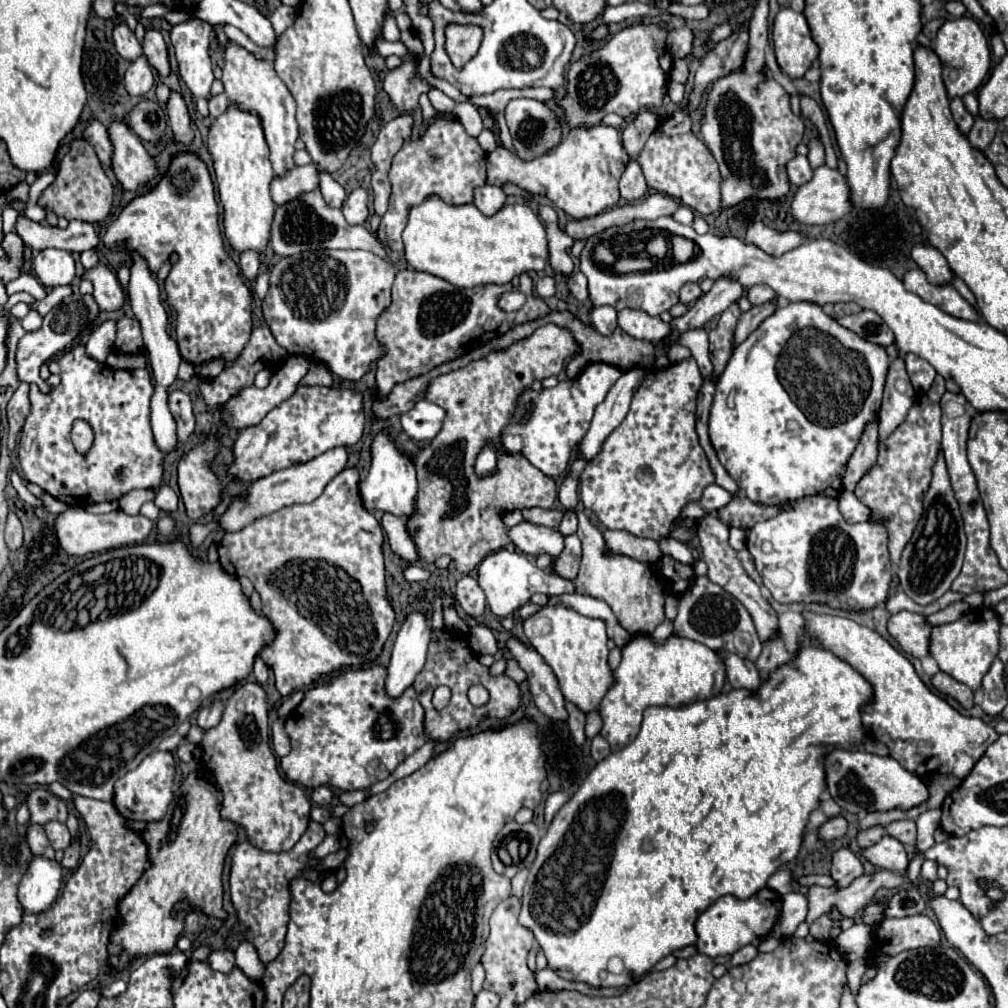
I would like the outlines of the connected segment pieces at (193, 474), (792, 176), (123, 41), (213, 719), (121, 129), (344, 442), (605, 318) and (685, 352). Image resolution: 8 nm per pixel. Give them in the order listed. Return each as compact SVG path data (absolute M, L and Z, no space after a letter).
M215 437L187 451L177 465L177 483L185 503L187 517L197 521L219 505L221 483L209 469L209 459L217 455Z
M795 155L789 163L787 163L787 177L791 181L791 185L795 187L801 187L803 183L807 183L813 175L813 169L807 161L805 155Z
M119 21L113 29L113 43L115 43L117 53L127 61L135 61L141 55L141 43L123 21Z
M213 701L209 705L203 705L199 709L199 715L197 715L197 725L203 727L203 729L215 727L221 721L223 709L225 709L225 703L223 701Z
M113 119L107 127L107 133L113 145L111 169L123 189L135 191L141 183L147 183L155 177L157 169L151 155L145 151L141 139L127 127L125 121Z
M297 387L297 391L271 409L261 423L239 431L233 445L233 463L227 473L241 483L253 483L259 477L285 469L295 463L307 463L333 447L351 447L363 435L363 399L357 391L337 387Z
M595 307L591 311L591 325L601 335L611 335L611 331L617 327L617 309L615 307Z
M671 345L671 347L667 349L667 357L669 357L671 363L679 363L679 361L691 357L691 351L689 351L687 347L683 347L683 345Z

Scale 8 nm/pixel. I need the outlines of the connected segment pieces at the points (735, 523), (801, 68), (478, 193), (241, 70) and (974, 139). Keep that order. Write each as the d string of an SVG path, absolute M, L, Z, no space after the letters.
M743 493L735 497L723 511L719 511L719 519L727 523L727 527L741 527L741 529L751 529L755 523L771 519L779 513L779 505L761 505L751 499L747 499Z
M783 7L773 23L773 47L779 67L793 79L803 77L819 57L819 47L811 37L803 13Z
M481 185L473 191L473 205L483 213L483 215L495 215L505 205L505 193L501 187L495 185Z
M229 43L225 47L223 53L223 85L225 91L217 97L209 99L209 111L211 117L219 117L221 113L227 111L227 107L231 103L235 103L239 109L249 111L253 115L259 117L263 133L265 133L265 141L269 145L269 159L273 163L273 171L275 175L285 175L291 167L295 167L293 163L293 153L295 153L295 141L299 137L299 125L295 119L295 99L289 93L287 85L279 79L279 75L273 69L273 61L269 57L255 57L253 53L249 53L245 47L237 45L237 43Z
M981 115L975 117L975 123L969 131L969 141L973 143L973 147L977 149L985 149L995 137L995 131L997 131L997 121L995 119L983 119Z

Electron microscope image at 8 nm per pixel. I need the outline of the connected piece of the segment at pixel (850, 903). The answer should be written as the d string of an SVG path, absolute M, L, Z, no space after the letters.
M877 871L875 875L861 875L861 877L857 877L851 885L847 885L847 887L819 887L819 885L815 885L815 887L809 887L809 891L807 891L807 903L809 903L809 911L807 911L807 917L805 917L805 921L797 927L797 931L794 933L794 937L797 938L805 938L809 935L809 925L817 919L817 917L821 917L823 913L827 913L827 911L831 911L831 909L837 909L841 915L845 915L845 917L855 917L855 915L859 915L859 911L861 909L865 909L867 905L869 905L869 901L873 899L873 895L875 895L875 891L879 889L879 887L889 887L889 889L899 889L901 885L903 885L903 881L905 881L905 875L899 875L899 873L893 873L893 871Z

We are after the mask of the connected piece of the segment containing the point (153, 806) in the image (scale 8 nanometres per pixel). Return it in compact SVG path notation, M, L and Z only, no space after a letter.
M155 751L147 755L141 765L115 783L115 807L127 821L153 823L161 821L171 799L173 799L173 779L175 779L175 759L169 751Z

